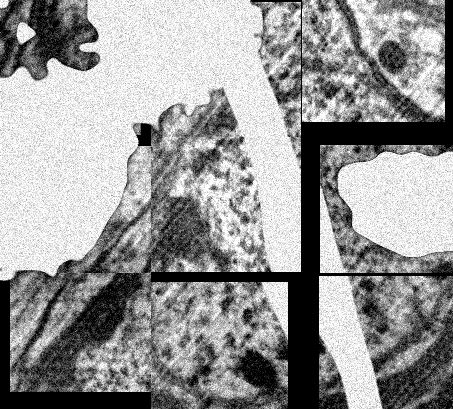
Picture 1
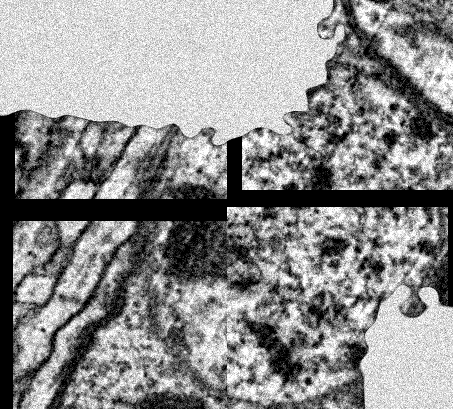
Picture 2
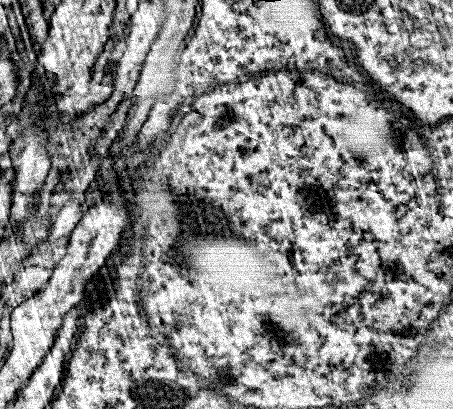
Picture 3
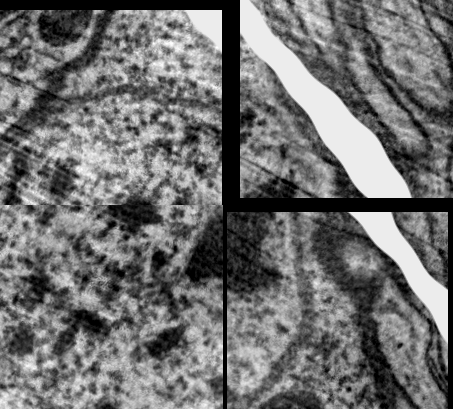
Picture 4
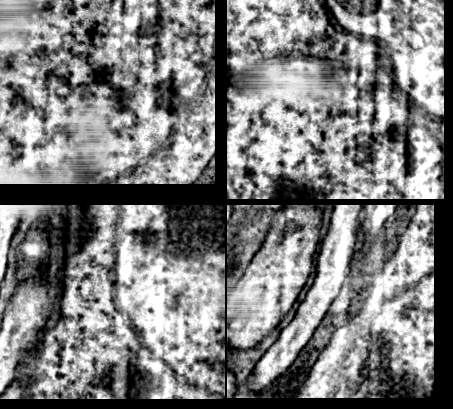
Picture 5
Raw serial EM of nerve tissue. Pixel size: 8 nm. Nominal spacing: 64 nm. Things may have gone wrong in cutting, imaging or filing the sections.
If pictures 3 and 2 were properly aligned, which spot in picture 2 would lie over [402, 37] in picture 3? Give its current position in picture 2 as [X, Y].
[429, 26]

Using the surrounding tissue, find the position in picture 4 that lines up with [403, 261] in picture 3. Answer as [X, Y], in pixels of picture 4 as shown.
[31, 277]

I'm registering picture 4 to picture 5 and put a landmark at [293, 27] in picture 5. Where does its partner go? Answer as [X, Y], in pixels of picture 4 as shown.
[128, 56]

